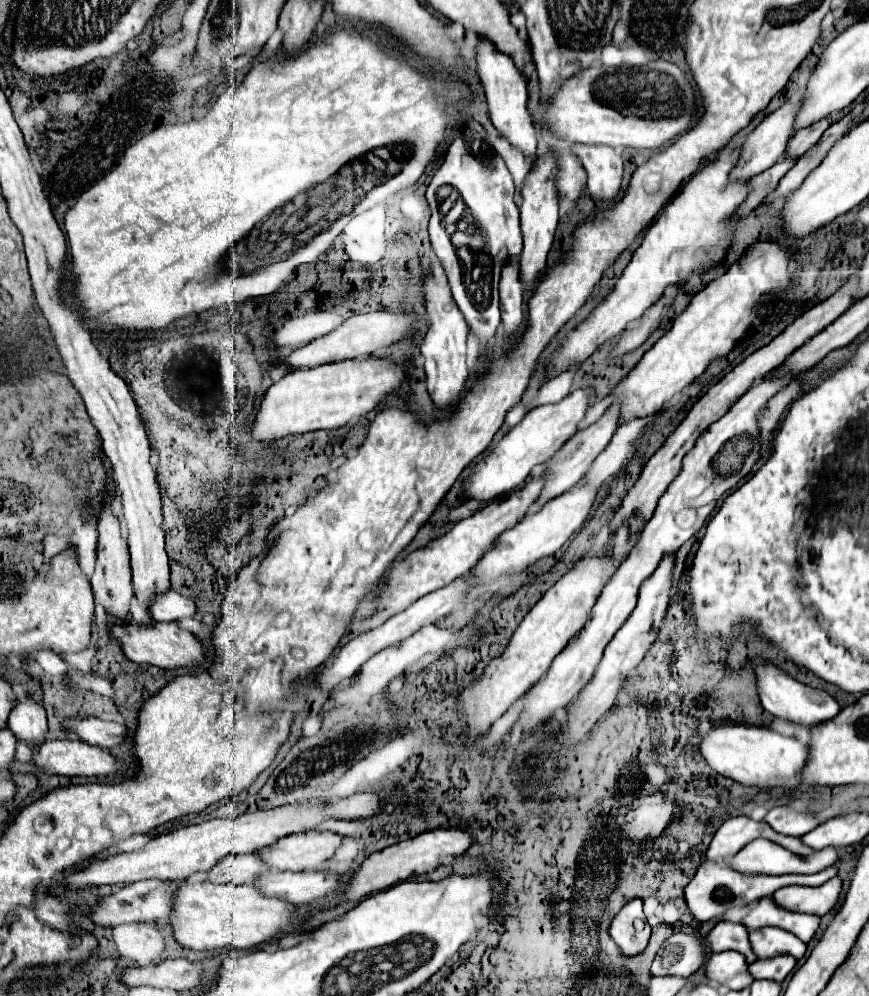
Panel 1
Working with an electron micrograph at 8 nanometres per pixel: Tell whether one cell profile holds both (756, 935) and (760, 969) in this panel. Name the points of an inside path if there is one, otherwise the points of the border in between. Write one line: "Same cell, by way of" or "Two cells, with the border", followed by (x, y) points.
Two cells, with the border (758, 959), (764, 960), (774, 958), (777, 956), (789, 955), (793, 956), (795, 960), (798, 960)

